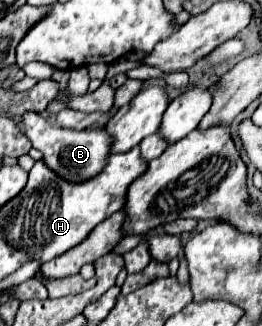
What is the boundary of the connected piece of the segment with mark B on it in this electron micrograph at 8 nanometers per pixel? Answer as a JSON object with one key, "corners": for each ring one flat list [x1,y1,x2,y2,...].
{"corners":[[37,111,23,113,23,125,25,135,31,139,33,147,37,147,43,153,43,161,55,171,61,173,61,177,69,181,83,181,85,177,93,177,105,165,105,157,109,157,109,137,105,137,103,129,95,131,71,131,61,129,57,125,49,125]]}

